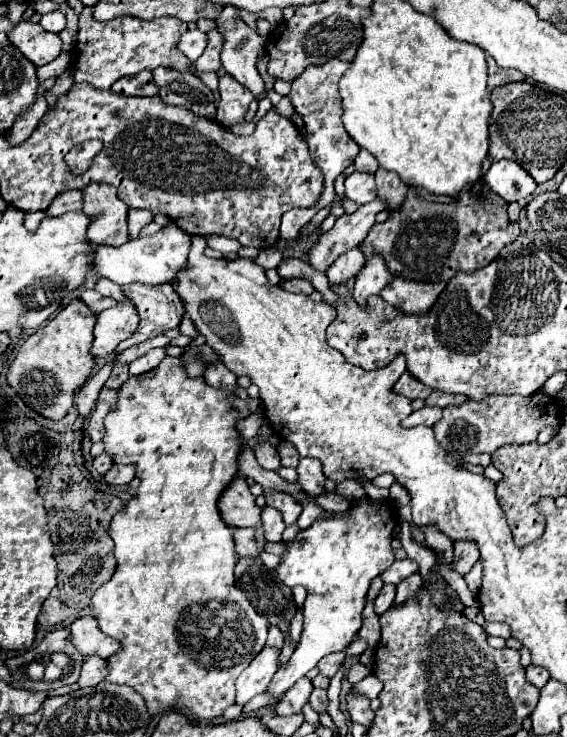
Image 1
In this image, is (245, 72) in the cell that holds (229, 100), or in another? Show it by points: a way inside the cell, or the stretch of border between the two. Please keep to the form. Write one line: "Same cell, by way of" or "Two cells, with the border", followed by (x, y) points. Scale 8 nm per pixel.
Two cells, with the border (227, 73), (255, 96), (246, 114), (247, 122)

